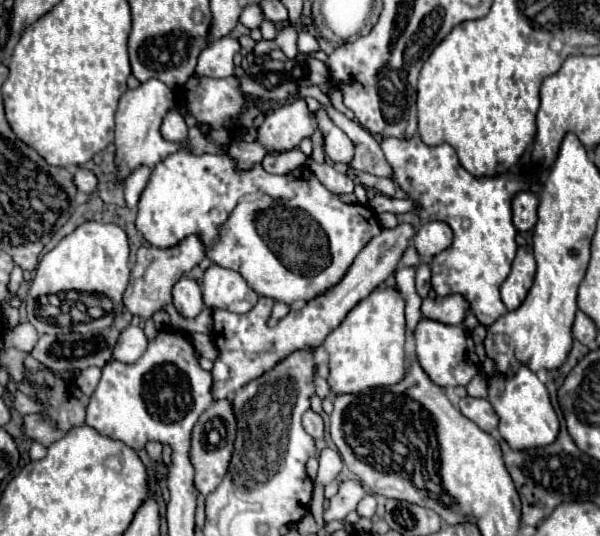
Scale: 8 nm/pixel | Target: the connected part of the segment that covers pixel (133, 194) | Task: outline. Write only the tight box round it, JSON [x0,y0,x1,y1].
[124,166,151,208]

